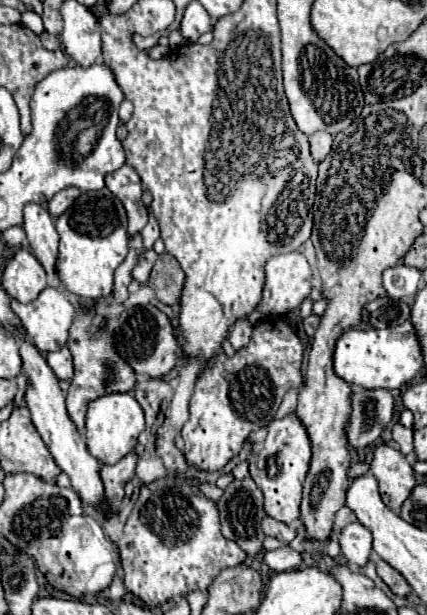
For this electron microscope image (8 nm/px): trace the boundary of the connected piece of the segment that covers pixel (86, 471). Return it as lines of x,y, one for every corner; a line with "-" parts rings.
27,338
21,340
19,352
23,358
23,374
29,380
27,392
25,392
25,402
27,402
27,408
31,410
33,424
35,424
37,432
41,434
41,438
43,438
47,450
51,452
55,464
69,476
71,488
79,494
81,502
85,506
89,506
91,510
99,512
103,520
111,520
113,514
105,510
105,492
103,492
103,482
99,476
99,460
95,460
89,454
83,436
75,428
75,424
71,422
67,408
65,408
65,394
59,388
59,380
55,378
55,372
49,368
47,360
37,352
37,348

